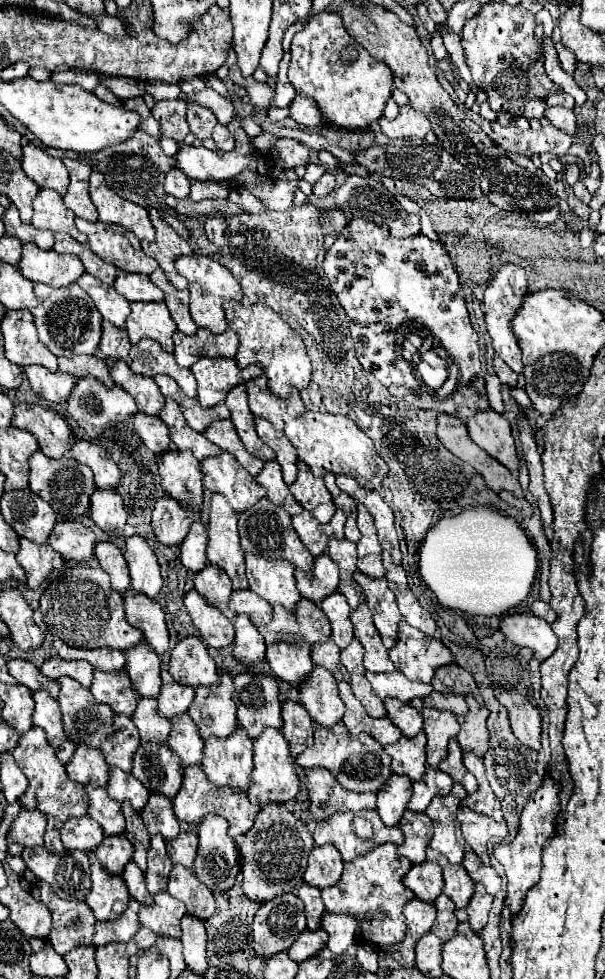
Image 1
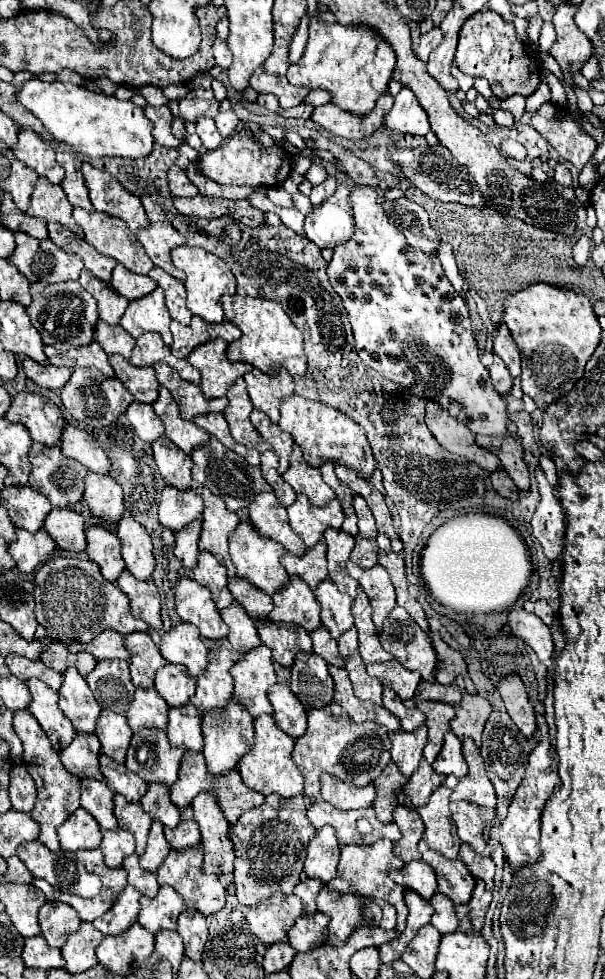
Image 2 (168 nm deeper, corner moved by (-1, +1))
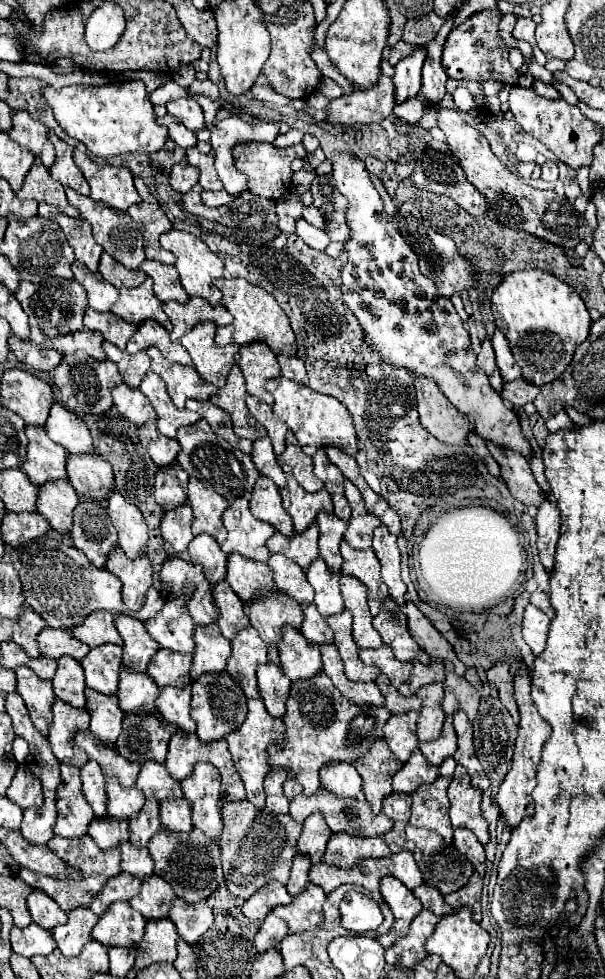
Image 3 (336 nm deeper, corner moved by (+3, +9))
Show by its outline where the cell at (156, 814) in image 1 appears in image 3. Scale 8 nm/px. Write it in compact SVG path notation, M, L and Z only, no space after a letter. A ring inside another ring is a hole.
M155 760L141 766L137 788L145 794L145 798L155 798L159 802L169 798L183 798L179 782L173 780L167 768L163 764L157 764Z

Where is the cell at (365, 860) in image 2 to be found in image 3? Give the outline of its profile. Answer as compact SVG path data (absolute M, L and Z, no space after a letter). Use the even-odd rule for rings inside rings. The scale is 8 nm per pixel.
M333 834L329 838L329 844L325 848L323 862L339 868L351 868L359 864L359 856L387 856L389 848L381 838L375 840L363 840L363 838L351 838L349 834Z

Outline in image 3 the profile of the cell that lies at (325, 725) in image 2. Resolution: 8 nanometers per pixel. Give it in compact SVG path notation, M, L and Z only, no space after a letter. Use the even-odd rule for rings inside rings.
M319 672L313 680L297 680L291 684L287 710L283 716L285 724L285 746L269 744L270 773L265 776L267 806L273 814L288 813L288 799L284 795L283 784L289 774L297 778L303 786L303 794L311 796L319 790L319 768L327 762L349 762L353 764L371 744L383 736L383 726L389 720L389 712L383 706L357 706L345 700L333 682Z

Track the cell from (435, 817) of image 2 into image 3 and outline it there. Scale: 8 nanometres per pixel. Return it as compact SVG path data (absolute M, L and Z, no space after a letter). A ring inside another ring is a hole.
M439 776L433 784L421 784L411 796L413 796L413 808L411 808L411 824L419 828L431 828L437 834L443 836L445 844L451 844L453 826L449 822L449 800L447 800L447 788L451 784L451 778Z

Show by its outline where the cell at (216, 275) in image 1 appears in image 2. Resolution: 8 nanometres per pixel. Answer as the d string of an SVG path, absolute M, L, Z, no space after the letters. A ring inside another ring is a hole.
M177 246L173 248L171 252L171 258L173 258L173 264L175 268L183 270L187 274L187 282L185 282L185 288L187 288L187 308L191 310L191 314L211 322L211 324L221 324L223 322L223 306L221 306L221 296L225 294L235 294L237 292L237 282L235 278L231 276L231 270L229 266L209 254L207 250L203 248L191 248L191 246Z

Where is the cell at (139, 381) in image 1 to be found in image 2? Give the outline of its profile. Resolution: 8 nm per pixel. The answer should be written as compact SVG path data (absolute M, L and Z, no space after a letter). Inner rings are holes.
M111 356L111 366L115 376L125 384L125 388L135 396L137 402L153 404L159 394L159 382L153 368L135 368L123 356Z

